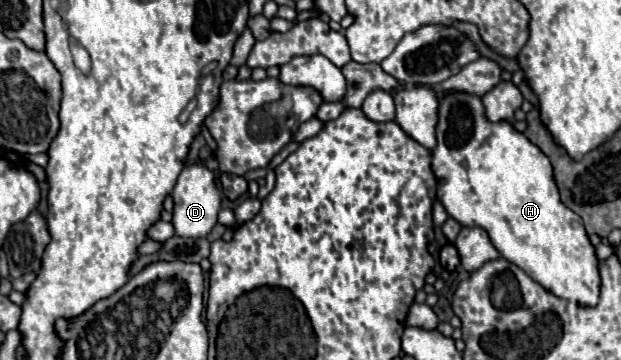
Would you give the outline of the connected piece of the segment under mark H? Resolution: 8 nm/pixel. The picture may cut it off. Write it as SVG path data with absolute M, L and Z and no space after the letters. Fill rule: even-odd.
M452 90L440 96L432 170L438 184L438 200L444 204L448 216L452 216L462 226L484 228L502 258L518 264L524 272L528 272L528 276L532 276L532 280L556 296L576 300L584 306L596 304L600 276L594 246L586 238L582 218L560 200L550 158L508 120L490 122L486 118L482 96L460 90Z

